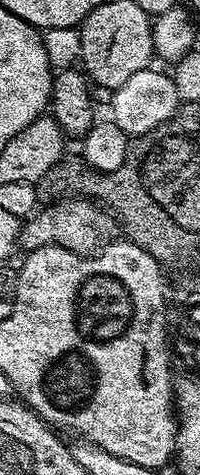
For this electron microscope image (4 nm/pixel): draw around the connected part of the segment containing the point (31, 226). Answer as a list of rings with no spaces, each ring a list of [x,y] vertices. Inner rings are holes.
[[[90,198],[55,200],[47,203],[41,210],[35,211],[21,225],[21,247],[26,250],[33,250],[55,244],[61,248],[78,252],[81,256],[91,255],[105,248],[107,244],[115,239],[114,224],[110,221],[109,215],[111,216],[109,211],[103,210]]]

